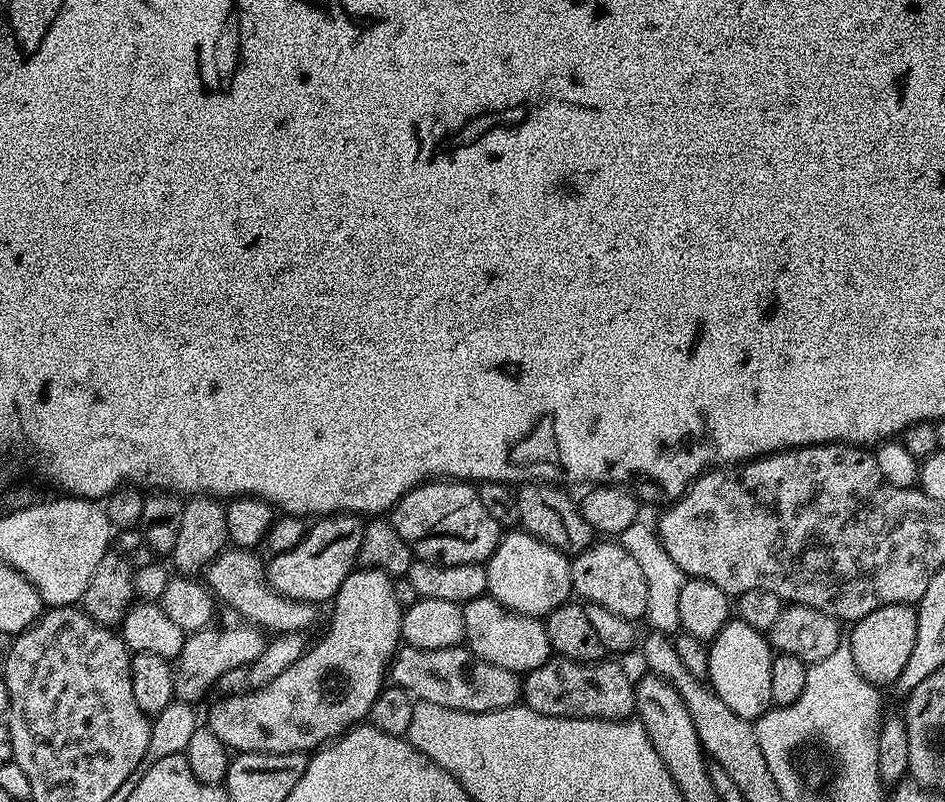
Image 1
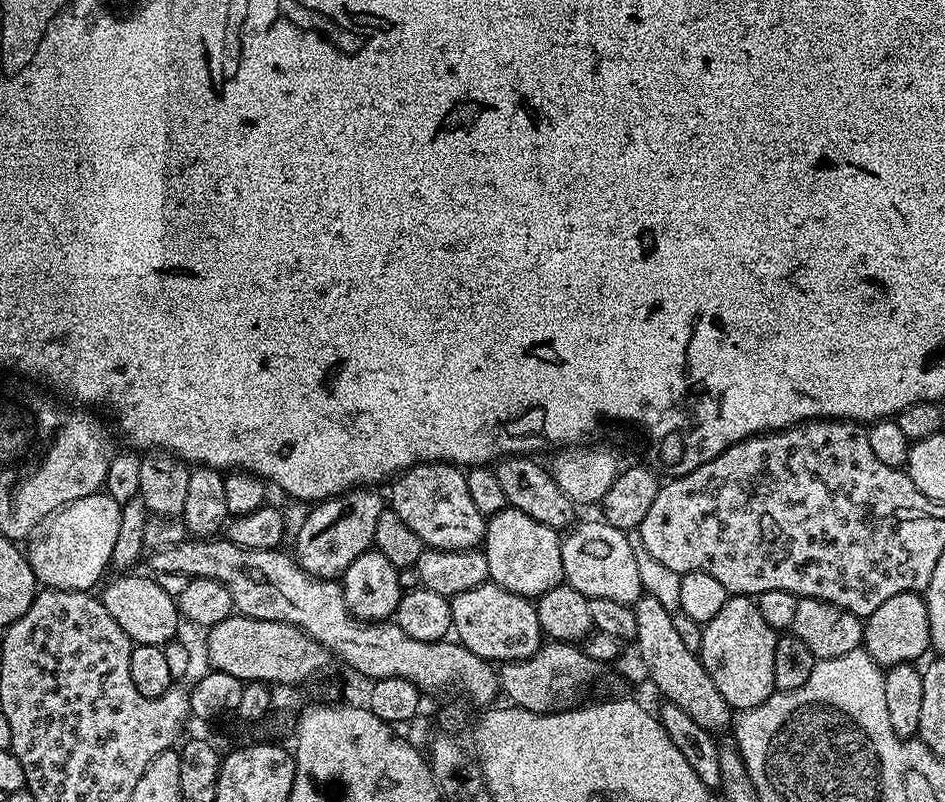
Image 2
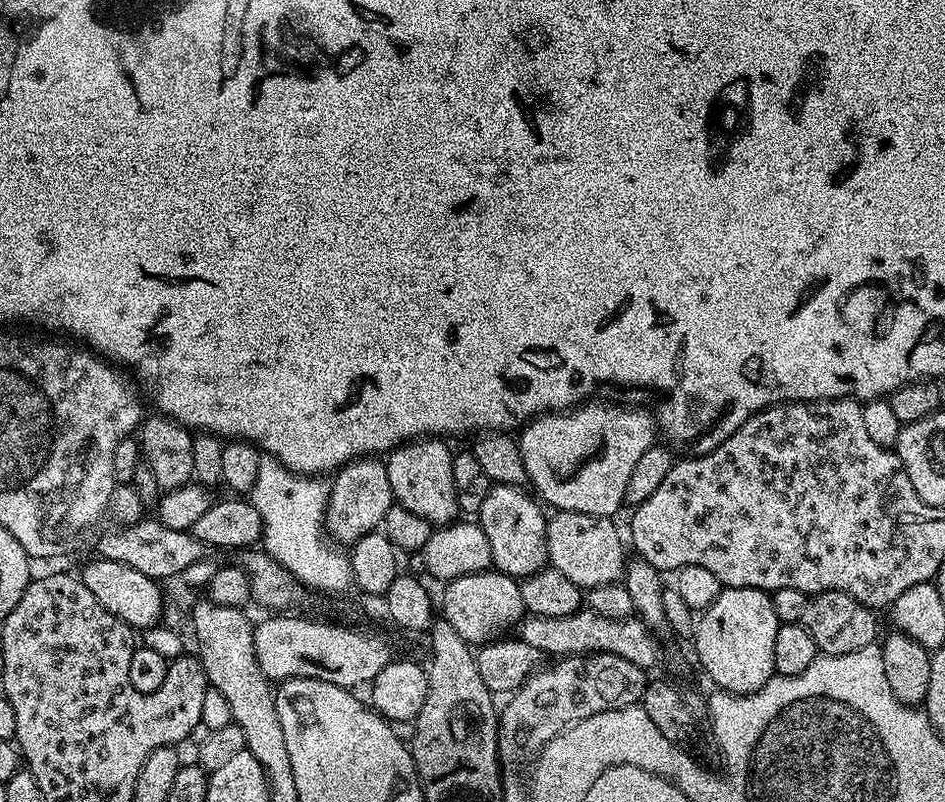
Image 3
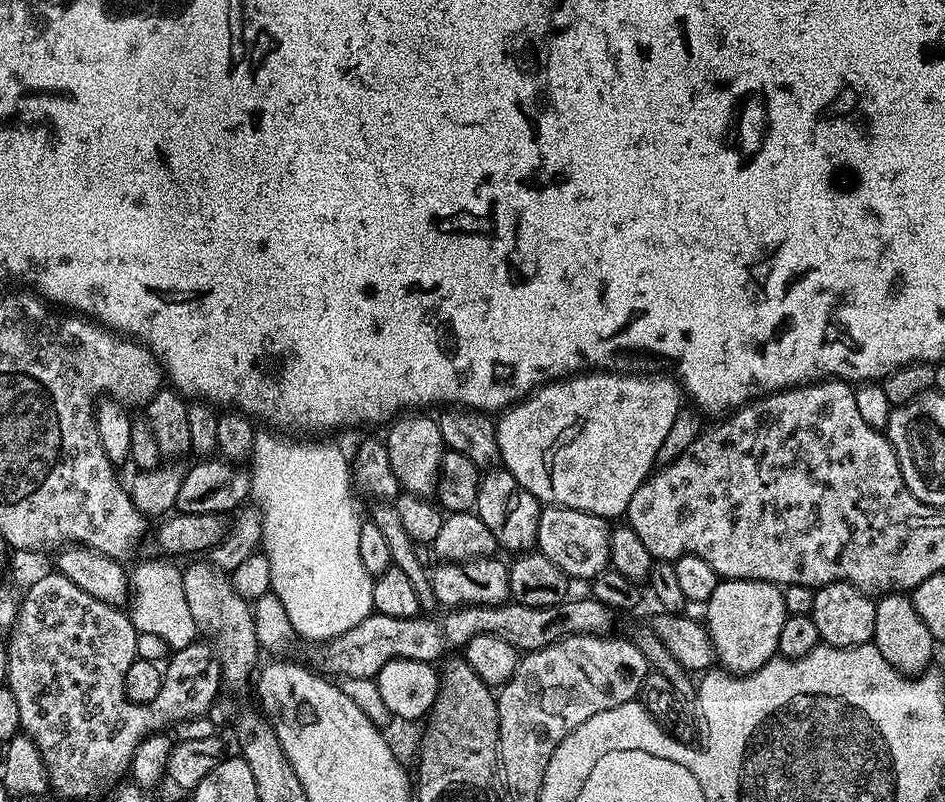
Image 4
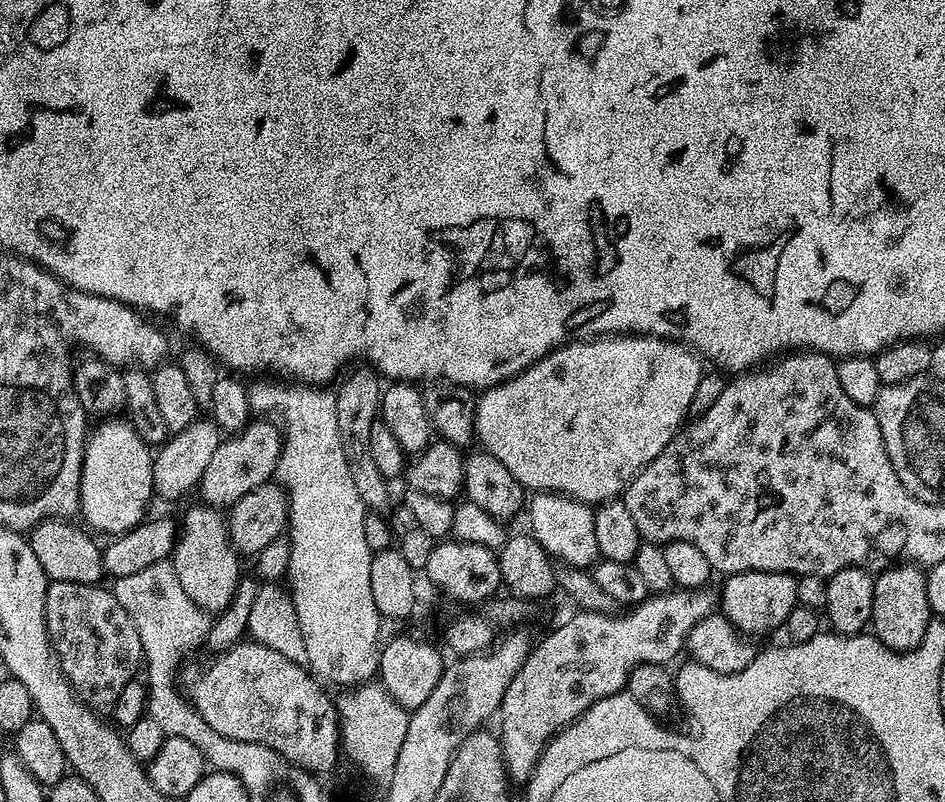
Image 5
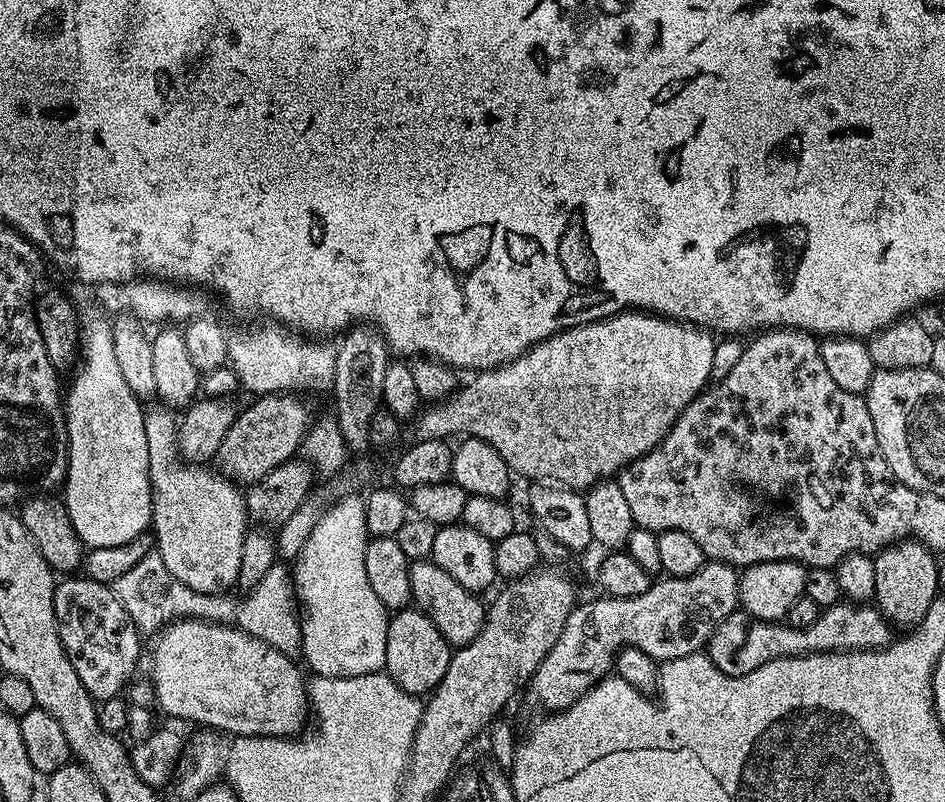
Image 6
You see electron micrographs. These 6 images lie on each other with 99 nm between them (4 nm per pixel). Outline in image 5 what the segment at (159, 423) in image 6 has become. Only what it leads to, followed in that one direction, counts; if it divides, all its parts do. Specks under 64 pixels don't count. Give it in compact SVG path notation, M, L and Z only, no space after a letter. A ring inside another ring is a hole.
M199 506L184 512L184 524L179 525L176 546L170 557L174 574L182 582L182 590L209 614L219 614L228 609L242 575L241 557L228 537L228 522L223 511L215 507Z

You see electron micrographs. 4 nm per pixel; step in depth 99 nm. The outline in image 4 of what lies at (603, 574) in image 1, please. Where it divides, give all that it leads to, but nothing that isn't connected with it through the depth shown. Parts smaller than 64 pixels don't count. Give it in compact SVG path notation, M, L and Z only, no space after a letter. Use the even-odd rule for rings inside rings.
M544 506L541 507L538 518L536 548L546 558L550 558L550 562L554 562L554 566L562 569L573 581L590 582L599 572L609 567L609 531L609 521L602 516L579 512L573 508Z

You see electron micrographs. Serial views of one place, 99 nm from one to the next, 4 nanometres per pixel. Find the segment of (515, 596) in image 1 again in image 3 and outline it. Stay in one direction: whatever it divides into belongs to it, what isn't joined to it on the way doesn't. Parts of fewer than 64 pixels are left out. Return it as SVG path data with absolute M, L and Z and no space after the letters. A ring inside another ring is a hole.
M497 484L489 490L486 502L482 502L482 510L478 514L478 522L482 530L486 530L486 538L490 541L492 568L517 578L533 576L548 564L546 512L524 491L523 487L514 484Z

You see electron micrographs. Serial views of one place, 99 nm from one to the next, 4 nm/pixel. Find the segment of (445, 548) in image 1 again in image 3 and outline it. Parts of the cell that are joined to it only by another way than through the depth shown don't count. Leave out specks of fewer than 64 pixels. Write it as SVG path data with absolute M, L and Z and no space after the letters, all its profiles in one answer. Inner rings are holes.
M421 438L393 448L386 456L393 501L434 526L447 526L461 515L454 490L454 452L444 444L440 438Z

